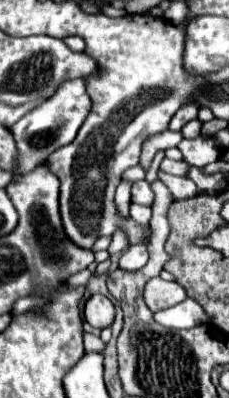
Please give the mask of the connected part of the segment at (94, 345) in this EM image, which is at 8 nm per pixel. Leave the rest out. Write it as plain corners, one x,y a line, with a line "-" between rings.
91,333
83,334
83,343
85,352
103,352
105,344
102,342
100,337

